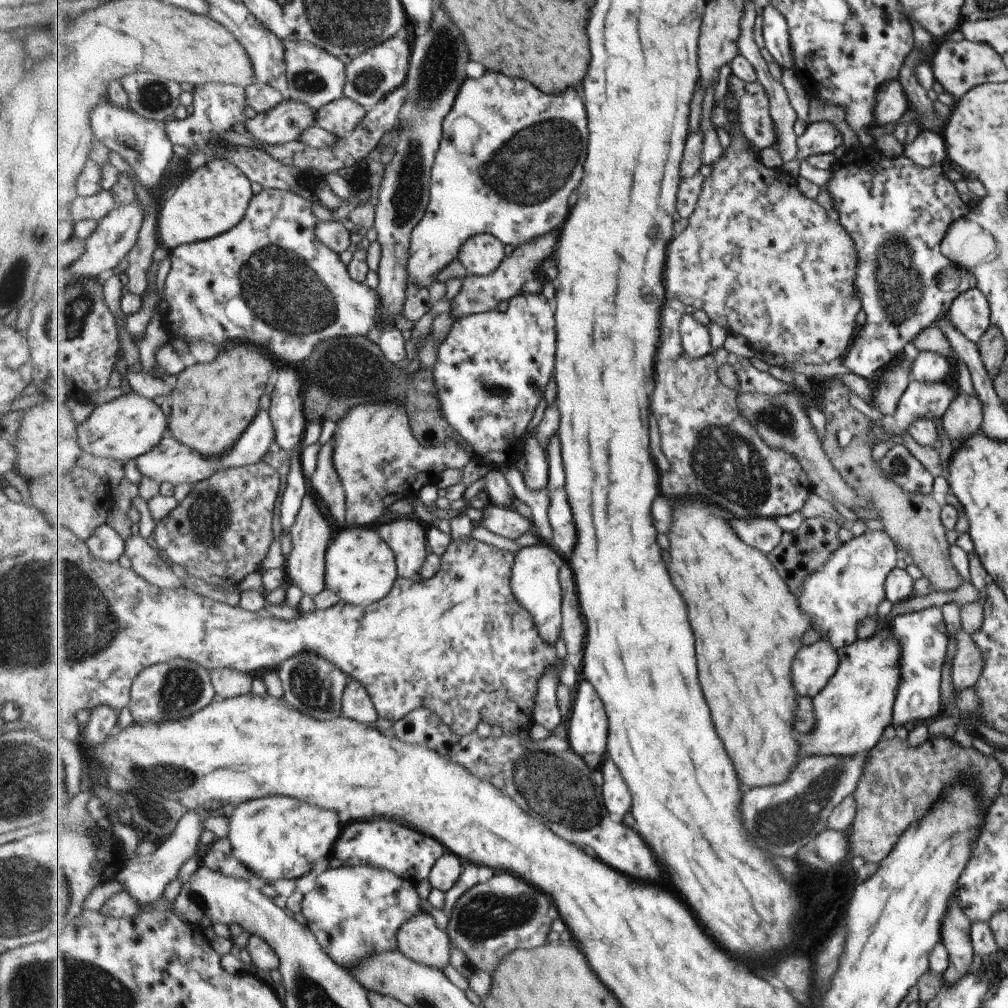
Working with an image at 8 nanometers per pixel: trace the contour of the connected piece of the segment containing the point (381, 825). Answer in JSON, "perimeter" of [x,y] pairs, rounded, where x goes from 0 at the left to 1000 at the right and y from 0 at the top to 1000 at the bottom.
{"perimeter":[[[384,812],[368,813],[368,815],[352,815],[344,819],[344,823],[340,825],[340,833],[336,833],[336,837],[332,839],[334,839],[332,847],[344,859],[370,857],[372,860],[387,863],[409,876],[426,872],[432,856],[443,845],[443,841],[430,829],[422,829],[416,823],[410,823],[406,819],[400,819]]]}

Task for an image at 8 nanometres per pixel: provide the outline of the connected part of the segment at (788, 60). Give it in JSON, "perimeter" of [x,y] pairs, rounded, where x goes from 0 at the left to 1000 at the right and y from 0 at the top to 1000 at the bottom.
{"perimeter":[[[764,2],[756,12],[756,36],[758,46],[767,59],[778,67],[787,68],[789,54],[785,46],[781,18]]]}

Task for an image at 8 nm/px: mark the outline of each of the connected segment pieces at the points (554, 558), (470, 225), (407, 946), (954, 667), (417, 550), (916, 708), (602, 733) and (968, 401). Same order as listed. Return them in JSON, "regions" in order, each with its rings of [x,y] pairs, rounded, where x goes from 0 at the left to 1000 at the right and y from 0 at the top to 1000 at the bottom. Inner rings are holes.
{"regions":[[[[535,536],[529,542],[519,543],[512,552],[510,566],[507,569],[507,585],[511,587],[515,599],[519,599],[519,603],[527,607],[527,611],[531,613],[531,619],[535,621],[539,635],[543,635],[543,639],[552,640],[555,629],[558,629],[557,567],[563,556],[539,536]]],[[[485,71],[485,75],[480,73],[476,77],[465,76],[461,79],[439,125],[441,133],[439,147],[436,147],[436,155],[432,157],[424,210],[408,232],[408,254],[404,260],[404,272],[406,272],[406,282],[412,282],[416,286],[425,286],[428,280],[434,280],[432,273],[441,267],[450,256],[454,256],[459,244],[463,242],[463,238],[469,234],[485,231],[492,234],[501,244],[509,244],[513,247],[519,242],[527,241],[529,238],[553,228],[564,212],[564,194],[570,190],[570,187],[576,183],[576,179],[580,175],[578,167],[580,167],[580,159],[582,159],[582,151],[584,151],[584,119],[582,119],[580,103],[568,87],[564,87],[559,93],[543,93],[519,77],[507,77],[499,71]]],[[[425,905],[410,909],[395,925],[395,941],[408,952],[441,962],[448,948],[447,930]]],[[[956,625],[949,627],[947,633],[949,635],[947,635],[947,650],[943,655],[942,672],[945,685],[949,687],[964,683],[969,677],[975,663],[975,653],[969,639]]],[[[410,511],[395,512],[374,524],[380,536],[391,545],[395,555],[395,571],[403,574],[418,569],[428,543],[424,538],[425,520]]],[[[924,601],[910,607],[898,607],[884,613],[881,619],[884,633],[892,639],[892,677],[886,692],[883,722],[936,708],[932,690],[932,667],[938,653],[939,630],[933,602]]],[[[582,675],[575,677],[568,695],[563,724],[565,742],[574,750],[600,748],[604,714],[590,681]]],[[[949,391],[935,411],[934,421],[944,444],[951,444],[951,437],[959,437],[971,428],[975,405],[969,391]]]]}

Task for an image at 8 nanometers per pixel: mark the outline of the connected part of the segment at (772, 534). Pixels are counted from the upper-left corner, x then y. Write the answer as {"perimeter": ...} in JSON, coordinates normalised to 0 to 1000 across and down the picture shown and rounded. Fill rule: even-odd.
{"perimeter":[[[741,514],[741,516],[727,516],[725,522],[741,540],[752,544],[757,550],[765,550],[776,539],[778,526],[770,515],[765,514]]]}

